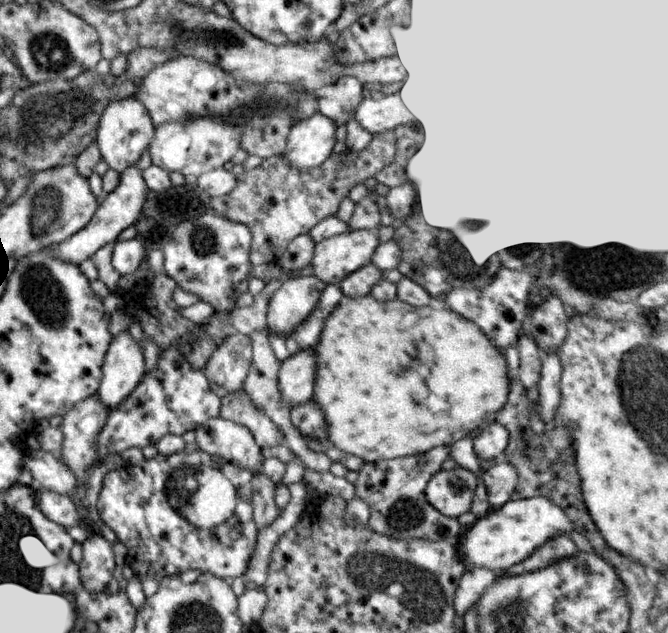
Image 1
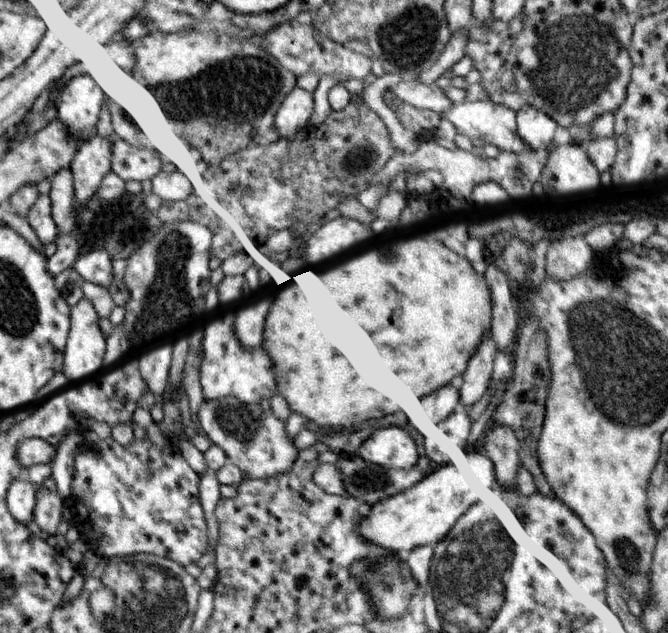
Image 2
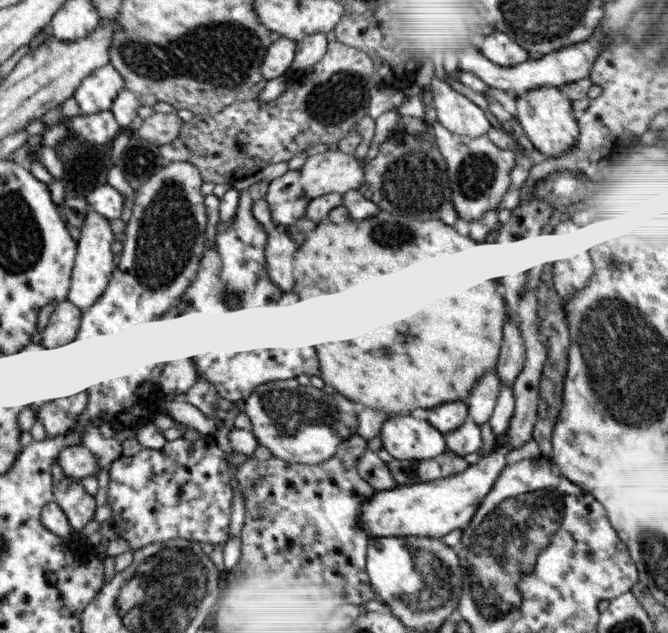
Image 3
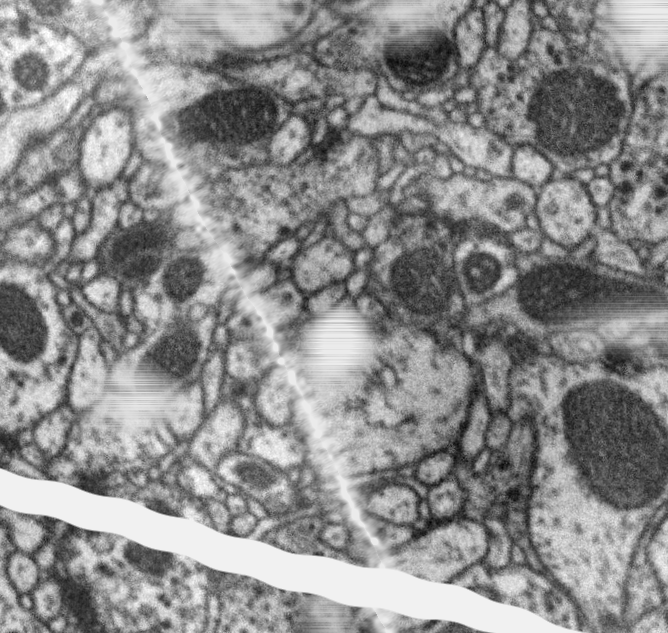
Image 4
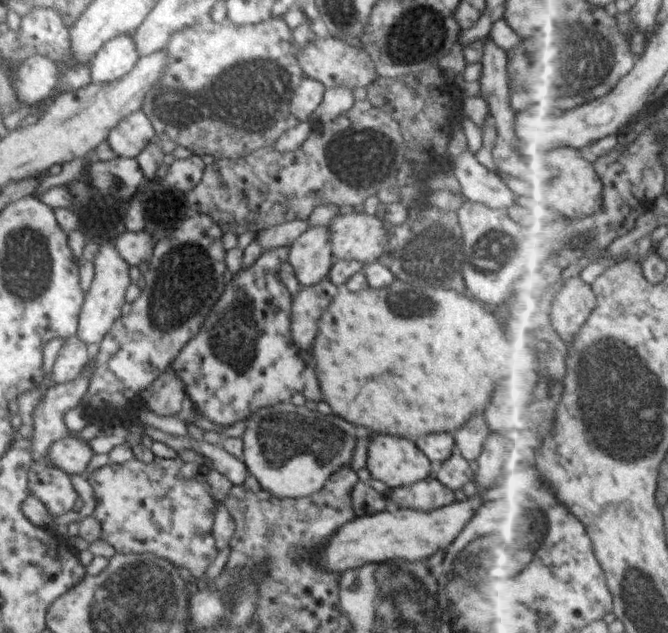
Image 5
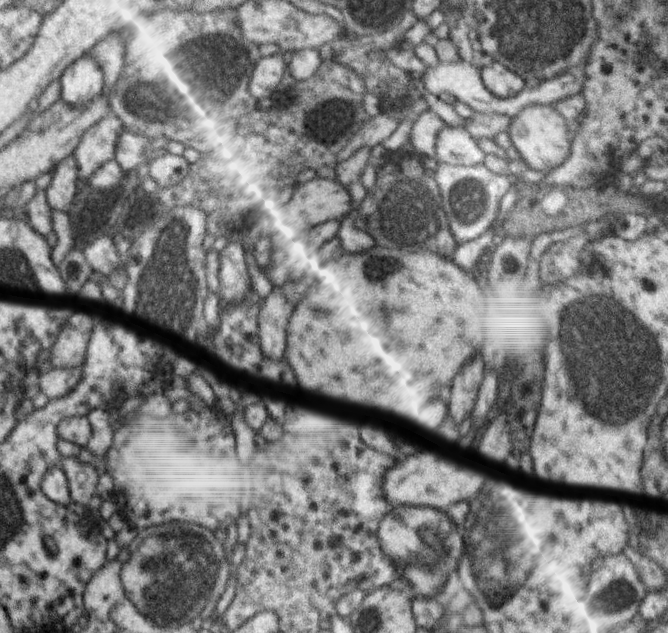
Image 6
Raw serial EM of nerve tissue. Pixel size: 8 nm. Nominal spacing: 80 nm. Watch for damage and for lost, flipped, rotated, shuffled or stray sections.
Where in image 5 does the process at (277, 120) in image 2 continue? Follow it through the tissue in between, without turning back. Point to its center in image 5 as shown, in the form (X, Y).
(309, 94)

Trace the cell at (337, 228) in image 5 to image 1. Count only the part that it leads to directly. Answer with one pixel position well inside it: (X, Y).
(334, 259)

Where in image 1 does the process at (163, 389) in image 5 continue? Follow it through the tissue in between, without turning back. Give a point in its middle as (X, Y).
(228, 368)

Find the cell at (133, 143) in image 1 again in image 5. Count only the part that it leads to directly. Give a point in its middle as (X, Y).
(119, 57)

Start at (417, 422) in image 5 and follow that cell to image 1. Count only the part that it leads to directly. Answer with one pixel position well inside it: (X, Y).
(395, 380)

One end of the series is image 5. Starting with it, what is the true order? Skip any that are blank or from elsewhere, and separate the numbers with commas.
5, 3, 6, 2, 4, 1

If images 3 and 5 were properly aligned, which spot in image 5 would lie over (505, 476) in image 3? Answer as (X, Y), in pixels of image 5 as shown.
(488, 510)

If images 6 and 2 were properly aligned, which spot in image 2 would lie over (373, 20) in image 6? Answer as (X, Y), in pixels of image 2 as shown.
(405, 65)

